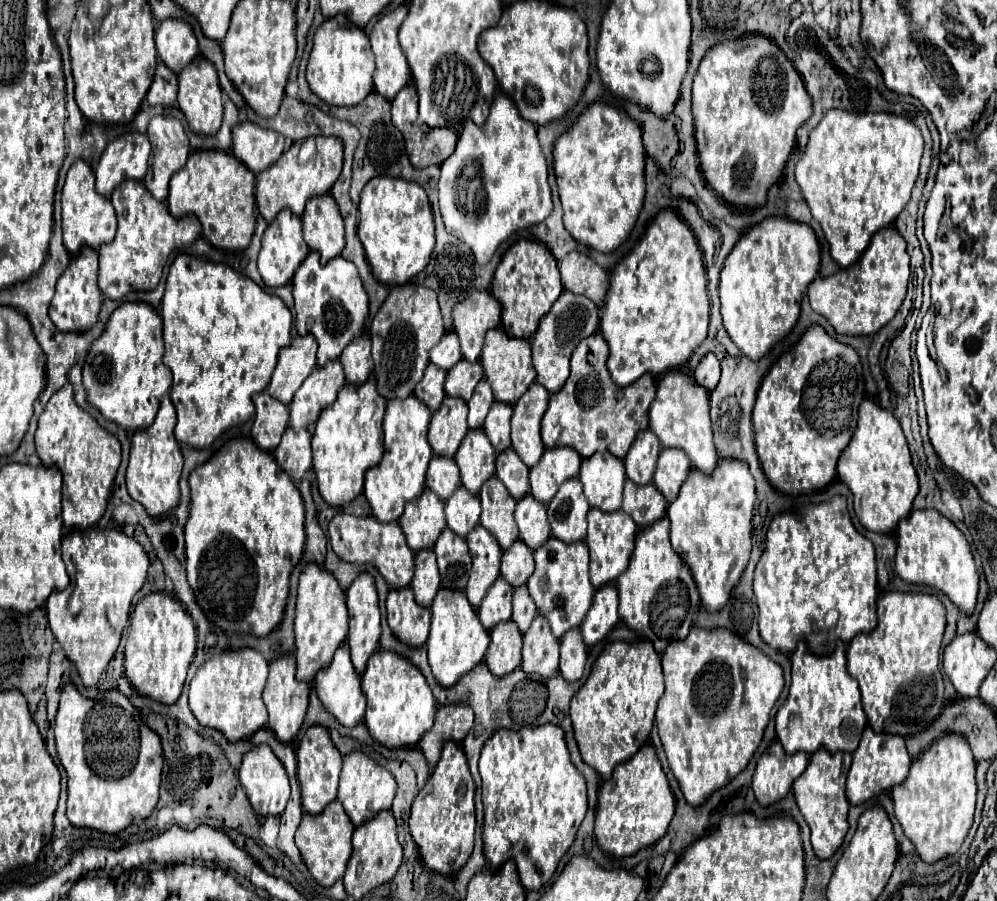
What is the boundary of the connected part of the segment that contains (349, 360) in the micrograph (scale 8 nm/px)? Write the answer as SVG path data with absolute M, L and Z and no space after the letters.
M364 332L356 336L356 340L348 344L348 348L344 348L340 362L342 362L348 384L362 384L372 374L370 340Z

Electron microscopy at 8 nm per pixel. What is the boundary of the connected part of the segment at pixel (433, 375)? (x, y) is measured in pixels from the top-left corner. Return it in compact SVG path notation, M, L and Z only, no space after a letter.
M428 364L422 380L414 388L414 396L418 400L422 400L432 412L436 412L436 408L440 408L440 404L442 404L442 400L446 396L444 378L446 378L444 370L440 370L434 364Z

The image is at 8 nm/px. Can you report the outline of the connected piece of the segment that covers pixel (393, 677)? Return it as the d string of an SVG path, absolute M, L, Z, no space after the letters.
M388 650L374 652L368 660L368 668L362 674L362 690L368 700L364 722L370 730L370 736L382 746L416 746L420 736L432 728L436 700L422 672L408 658Z

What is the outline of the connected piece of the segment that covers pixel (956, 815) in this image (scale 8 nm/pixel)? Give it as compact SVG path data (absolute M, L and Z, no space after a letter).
M940 736L936 744L924 750L912 762L904 784L896 784L890 794L894 800L894 814L904 834L912 840L924 862L936 862L948 854L958 852L964 842L976 806L976 760L964 736Z

